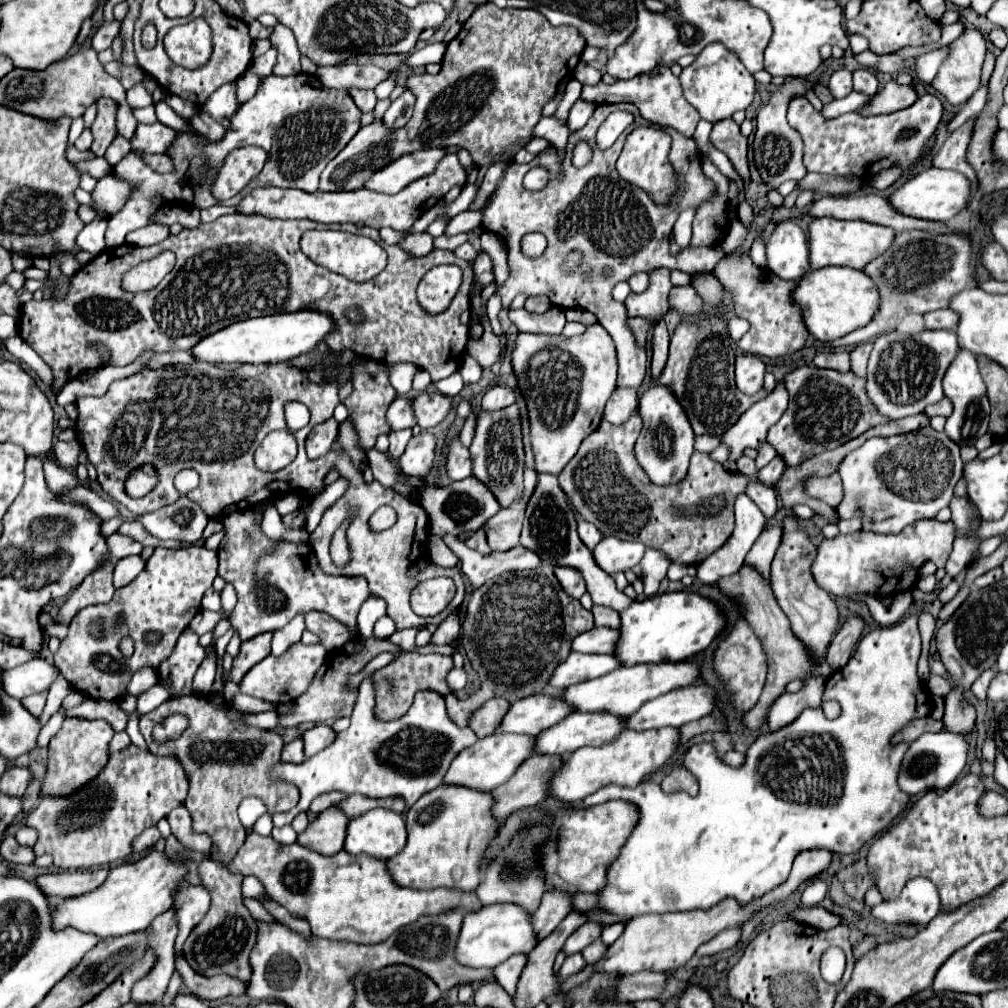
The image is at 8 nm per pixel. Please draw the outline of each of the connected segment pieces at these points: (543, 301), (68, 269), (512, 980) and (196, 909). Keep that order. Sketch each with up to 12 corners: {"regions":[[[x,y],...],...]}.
{"regions":[[[534,296],[526,300],[526,310],[542,314],[548,310],[548,296]],[[74,256],[60,258],[60,270],[64,276],[78,272],[80,264]],[[516,954],[494,970],[496,982],[514,996],[526,956]],[[182,884],[174,896],[178,938],[174,952],[206,916],[210,894],[204,886]]]}

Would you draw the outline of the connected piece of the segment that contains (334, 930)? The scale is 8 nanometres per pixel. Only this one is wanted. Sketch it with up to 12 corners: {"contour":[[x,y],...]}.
{"contour":[[246,836],[232,868],[314,936],[378,944],[474,892],[398,886],[384,860]]}

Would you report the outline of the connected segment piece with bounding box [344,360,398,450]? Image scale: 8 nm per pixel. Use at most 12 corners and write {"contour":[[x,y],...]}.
{"contour":[[366,360],[346,398],[362,450],[372,448],[396,400],[386,368]]}

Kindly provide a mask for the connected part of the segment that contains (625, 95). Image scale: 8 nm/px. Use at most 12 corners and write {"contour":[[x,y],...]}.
{"contour":[[668,66],[584,86],[598,104],[632,102],[654,124],[692,136],[700,120]]}

